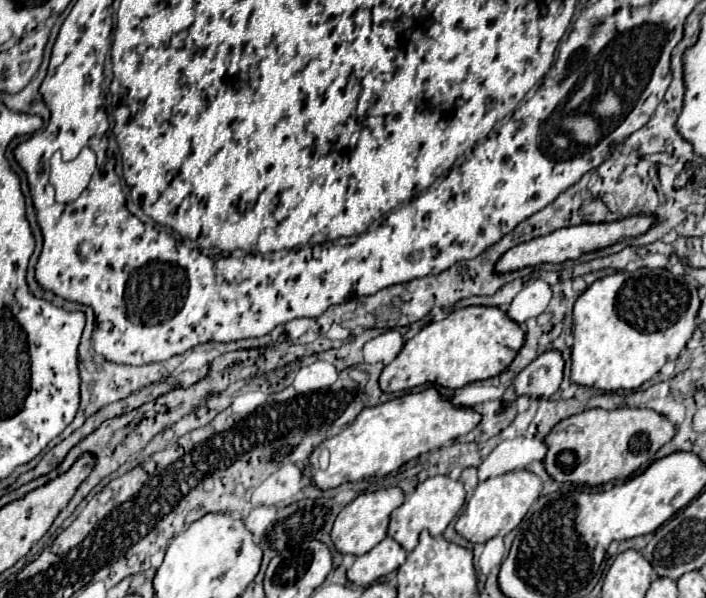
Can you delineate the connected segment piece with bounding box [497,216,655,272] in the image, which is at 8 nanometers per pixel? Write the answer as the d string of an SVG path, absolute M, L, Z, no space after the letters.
M629 216L625 220L617 220L617 222L599 222L599 224L579 224L579 226L569 226L569 228L561 228L555 230L547 236L539 236L527 244L517 244L513 246L509 252L505 252L497 264L499 272L513 272L513 270L521 270L525 266L535 266L541 262L565 262L565 260L573 260L579 258L585 252L591 250L599 250L605 246L611 246L623 238L633 238L639 236L643 232L647 232L651 228L651 224L655 222L653 216Z

